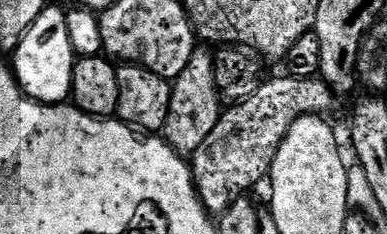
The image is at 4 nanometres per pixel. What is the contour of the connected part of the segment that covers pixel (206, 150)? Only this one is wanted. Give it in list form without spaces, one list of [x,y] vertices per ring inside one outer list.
[[[319,77],[314,78],[272,78],[261,81],[258,92],[246,100],[229,105],[214,124],[214,132],[206,136],[206,141],[190,156],[190,169],[192,171],[192,185],[196,188],[196,197],[200,199],[201,206],[209,215],[219,216],[234,204],[234,200],[245,197],[260,181],[267,179],[272,173],[274,156],[282,144],[284,137],[290,132],[292,122],[298,120],[303,114],[317,116],[327,115],[331,108],[334,95],[332,89]]]

